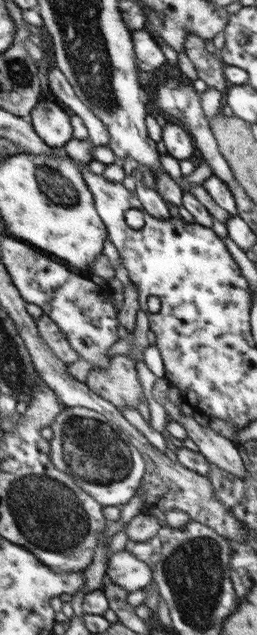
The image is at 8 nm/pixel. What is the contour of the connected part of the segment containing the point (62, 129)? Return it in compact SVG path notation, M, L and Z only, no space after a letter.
M44 100L31 113L33 128L50 147L63 148L73 136L70 116L55 102Z

